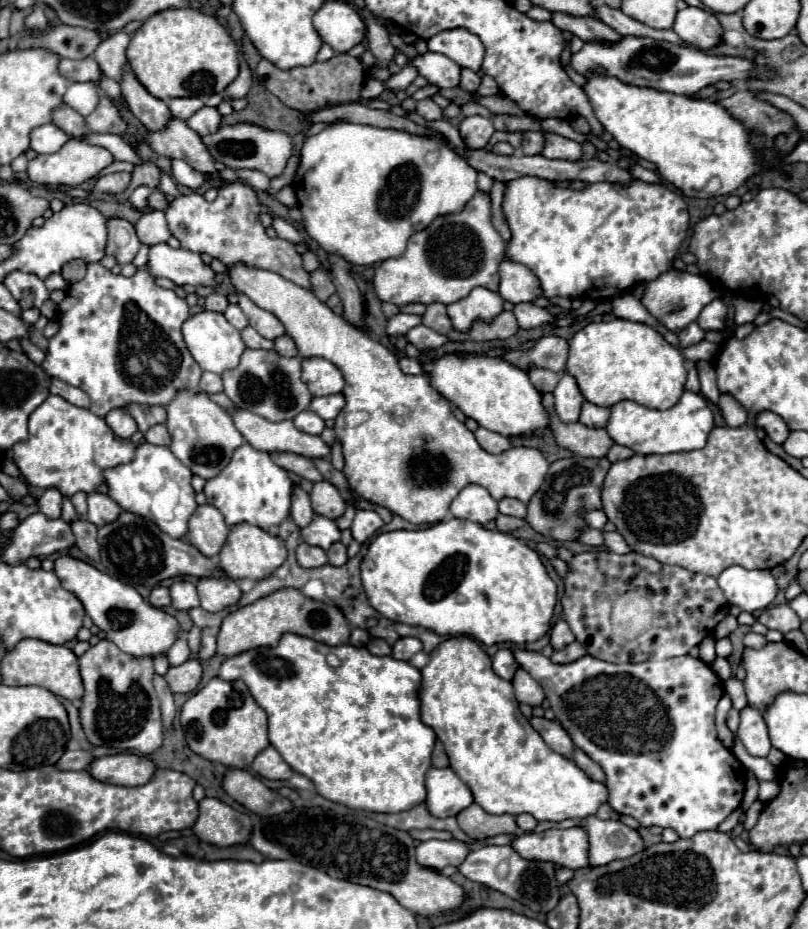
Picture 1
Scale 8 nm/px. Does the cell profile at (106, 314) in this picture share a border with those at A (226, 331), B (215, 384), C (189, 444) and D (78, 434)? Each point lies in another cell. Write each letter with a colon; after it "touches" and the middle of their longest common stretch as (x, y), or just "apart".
A: touches (187, 347)
B: touches (199, 380)
C: touches (179, 391)
D: touches (96, 414)

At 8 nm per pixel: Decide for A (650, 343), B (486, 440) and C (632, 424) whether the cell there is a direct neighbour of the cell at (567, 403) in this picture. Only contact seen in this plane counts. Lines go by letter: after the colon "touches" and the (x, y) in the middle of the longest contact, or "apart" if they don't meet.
A: touches (577, 384)
B: apart
C: apart

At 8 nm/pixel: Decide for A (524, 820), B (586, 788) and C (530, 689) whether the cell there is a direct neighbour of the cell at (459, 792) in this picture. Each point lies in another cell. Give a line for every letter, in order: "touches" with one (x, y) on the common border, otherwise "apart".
A: apart
B: touches (464, 782)
C: apart

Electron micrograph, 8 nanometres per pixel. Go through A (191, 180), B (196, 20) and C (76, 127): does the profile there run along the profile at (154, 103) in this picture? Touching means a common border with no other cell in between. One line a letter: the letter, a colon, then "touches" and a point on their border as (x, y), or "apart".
A: apart
B: touches (143, 85)
C: apart

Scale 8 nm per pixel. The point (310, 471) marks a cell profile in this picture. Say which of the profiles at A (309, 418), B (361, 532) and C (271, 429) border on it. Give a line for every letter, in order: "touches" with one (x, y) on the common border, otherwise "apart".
A: apart
B: apart
C: touches (293, 453)

